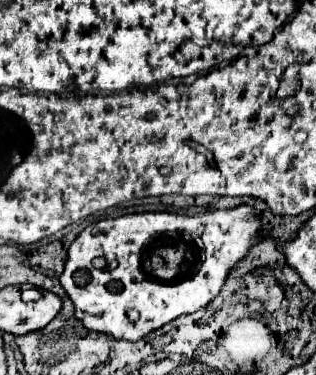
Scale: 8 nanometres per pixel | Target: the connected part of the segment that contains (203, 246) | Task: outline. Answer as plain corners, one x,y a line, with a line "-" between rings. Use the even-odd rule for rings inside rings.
242,205
236,209
226,211
214,211
204,213
196,217
188,215
172,215
172,213
136,213
136,215
124,215
118,219
104,219
98,221
94,231
90,231
90,225
74,239
74,243
68,249
68,259
64,265
64,271
60,275
60,285
68,293
68,297
74,303
74,315
84,323
90,331
100,331
114,335
116,339
126,341
138,341
146,337
148,333
160,329
162,325
170,323
172,319
180,315
188,315
198,311
200,307
208,305
220,291
222,283
226,281
228,271
250,251
254,241
260,239
260,219
254,213
252,207
-
158,251
158,257
164,259
164,269
146,269
146,257
-
104,257
106,261
118,261
116,269
96,269
92,265
92,259
-
128,311
138,311
138,321
128,319

